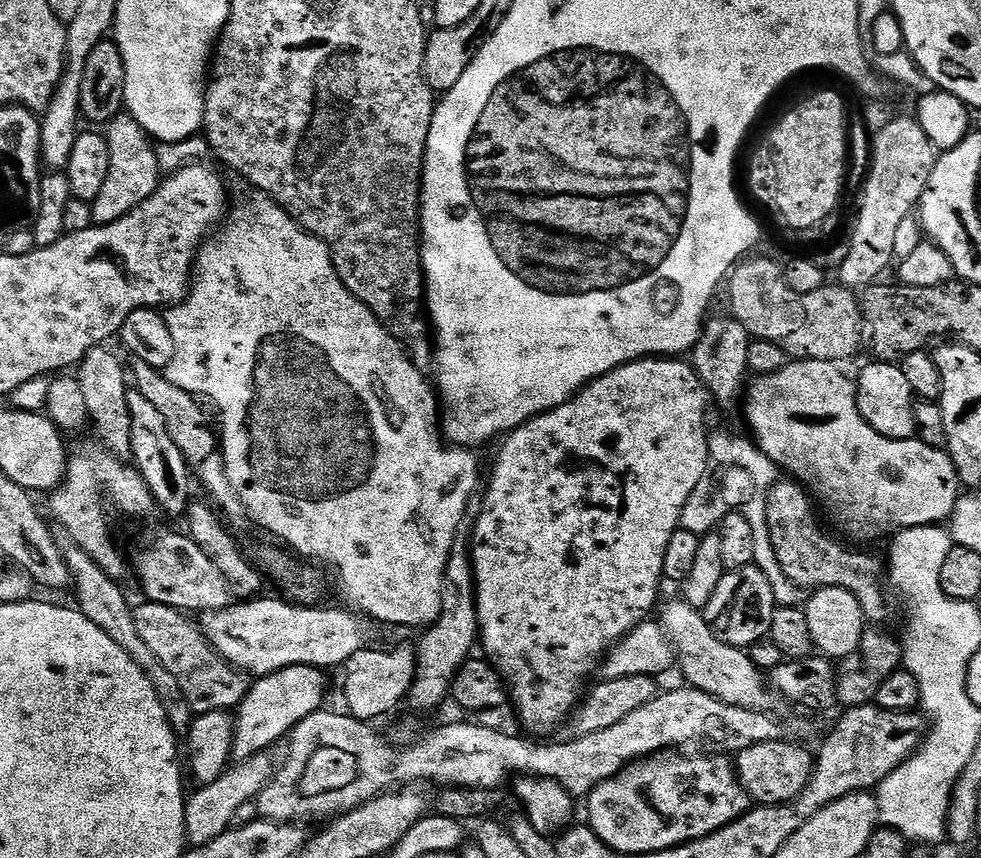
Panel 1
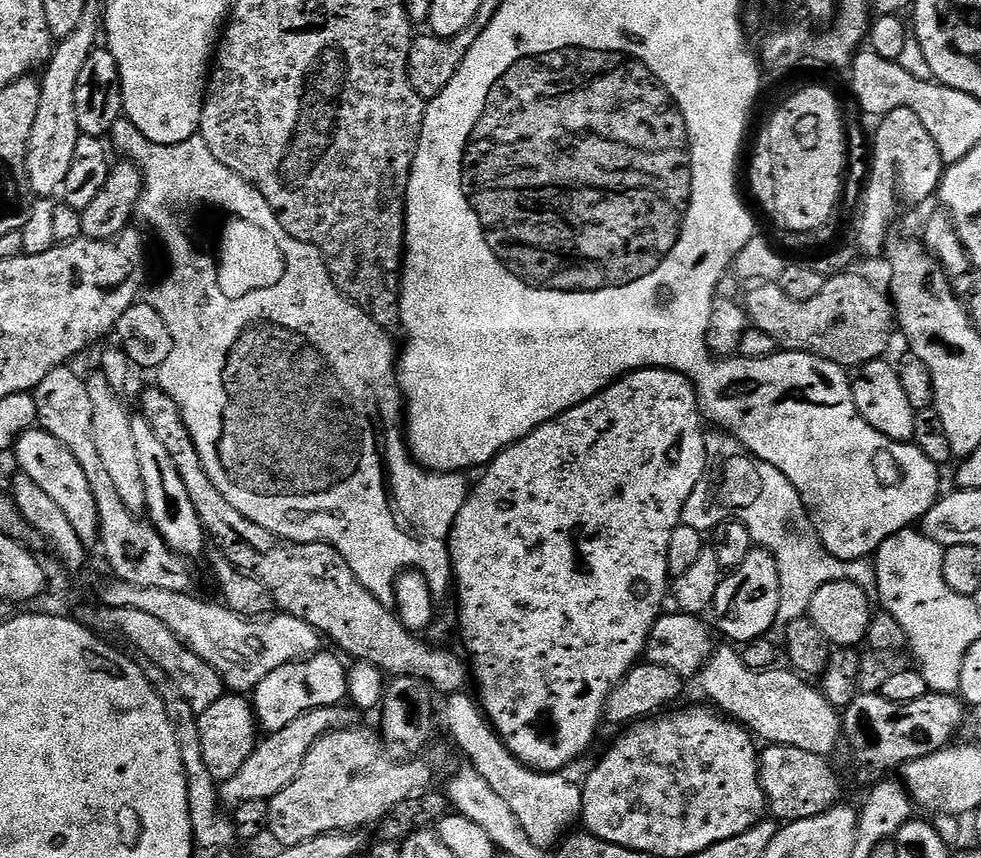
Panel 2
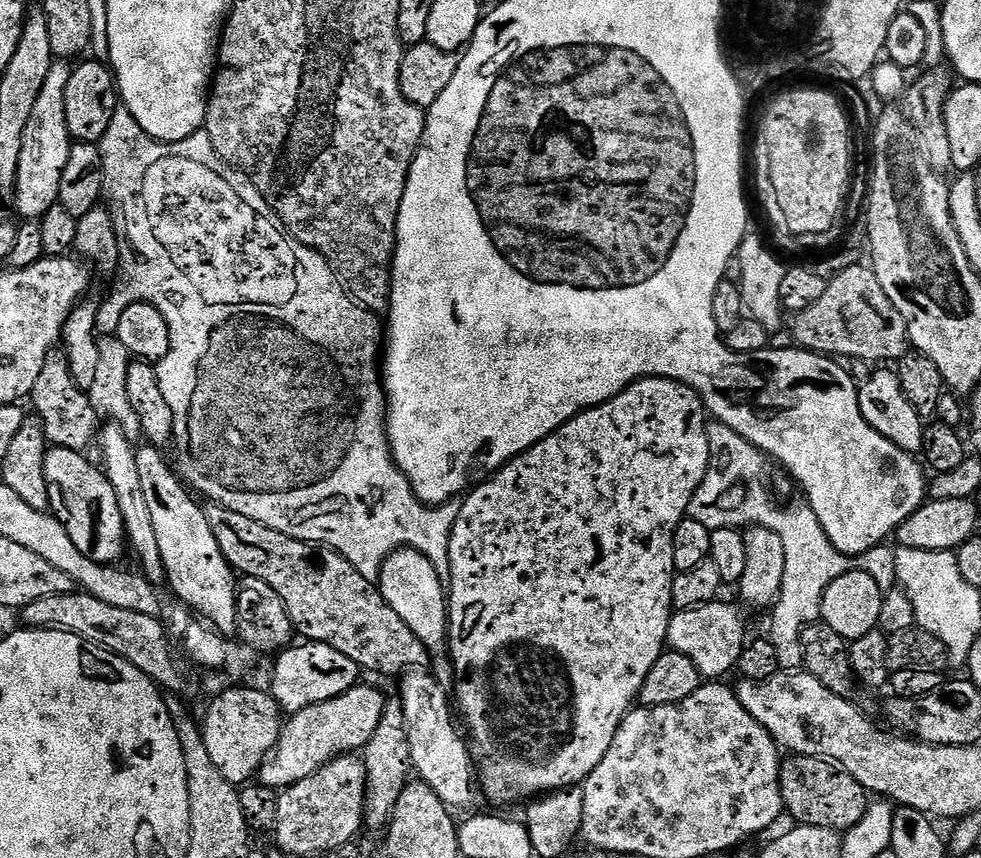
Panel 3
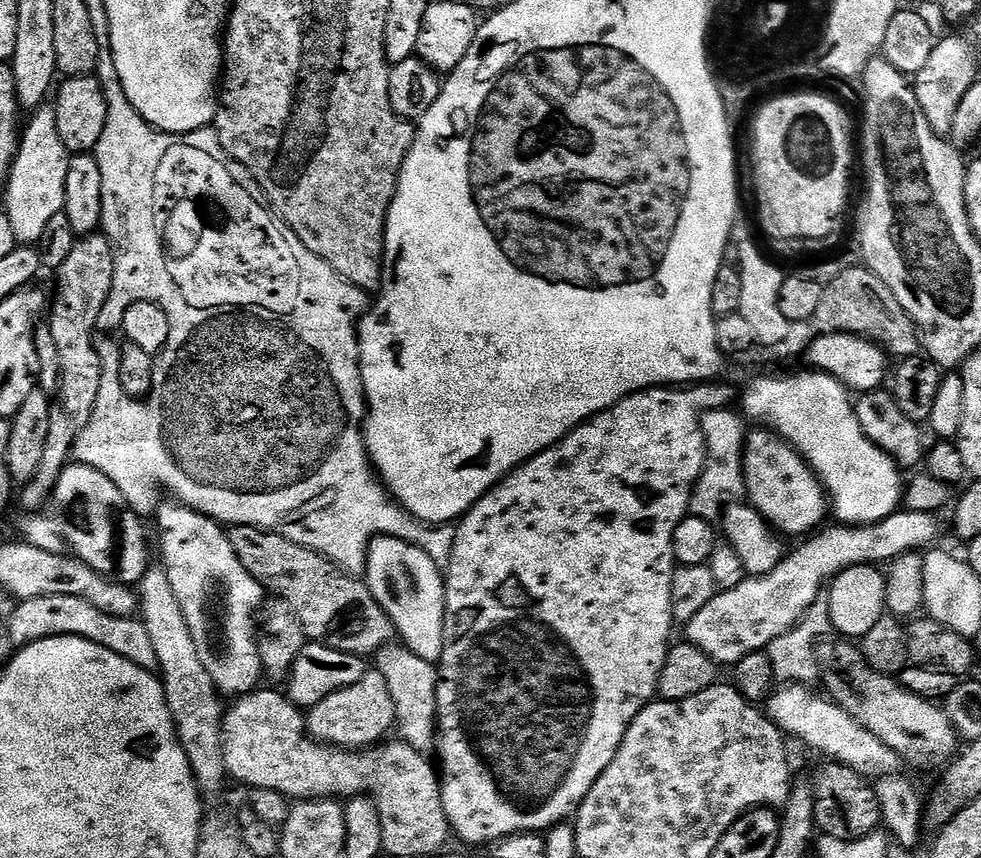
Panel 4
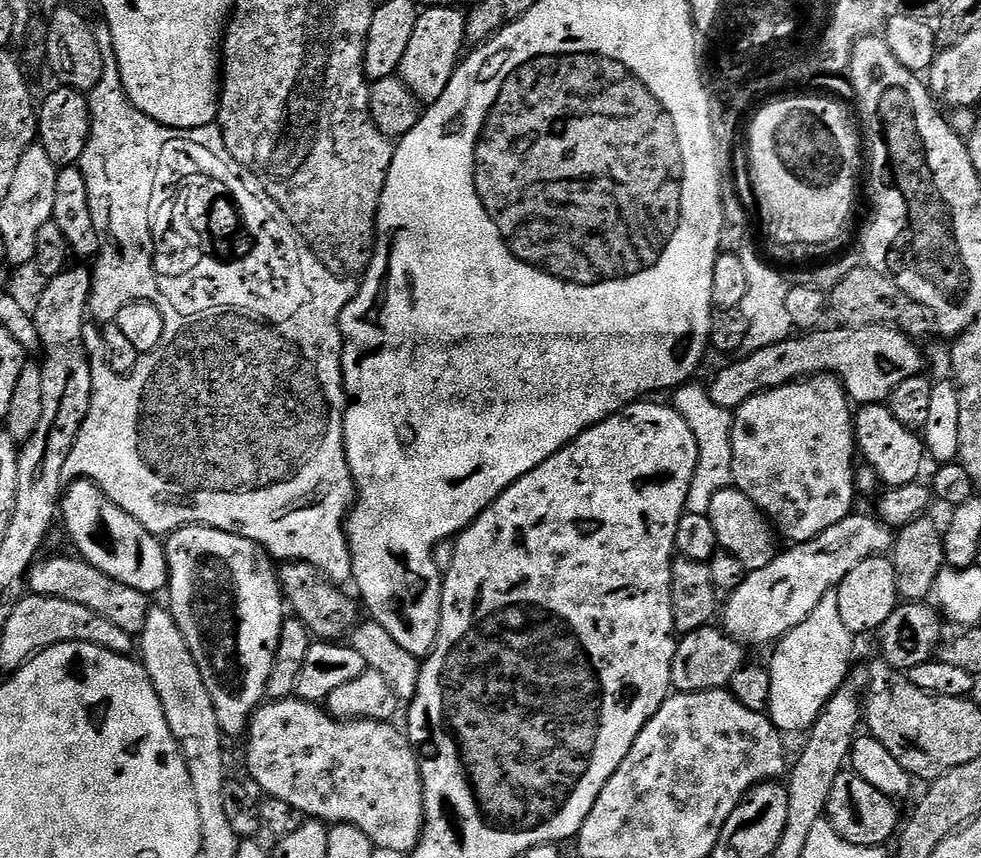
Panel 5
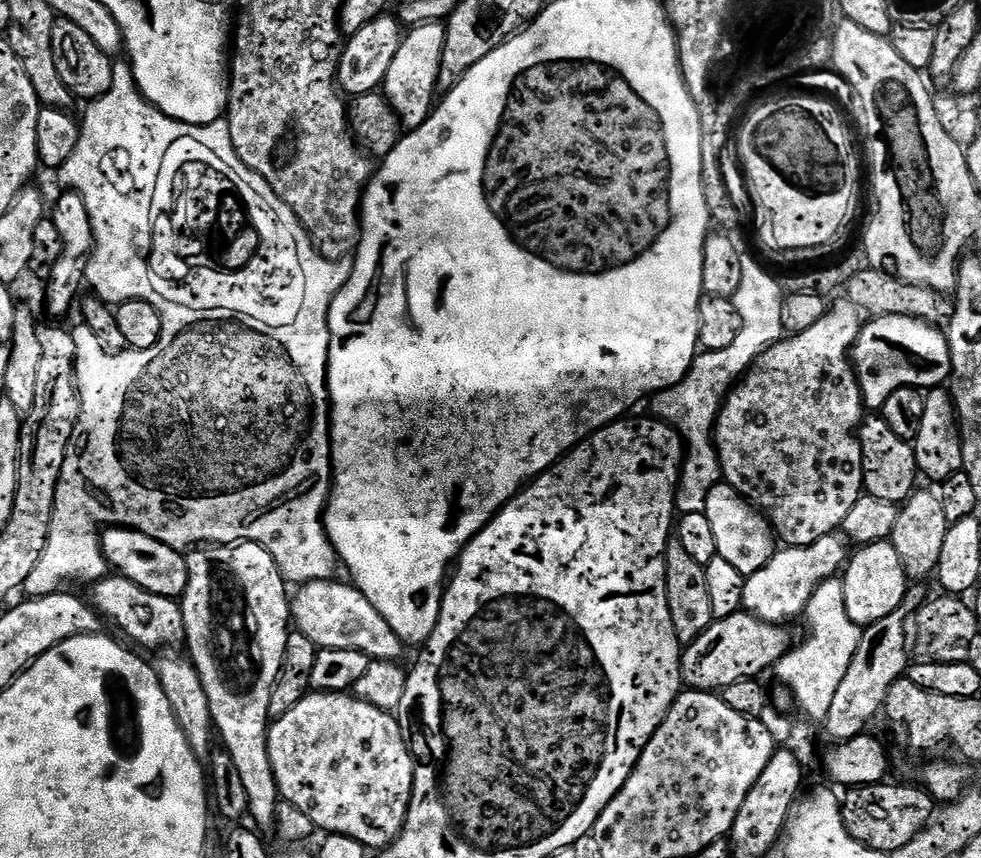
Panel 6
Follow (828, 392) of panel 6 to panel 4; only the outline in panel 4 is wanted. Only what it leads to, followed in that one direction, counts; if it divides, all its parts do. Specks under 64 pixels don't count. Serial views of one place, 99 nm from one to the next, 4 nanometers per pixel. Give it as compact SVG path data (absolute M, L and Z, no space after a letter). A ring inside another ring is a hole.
M749 431L744 441L744 487L747 499L777 533L799 538L815 533L825 523L824 515L827 517L830 512L824 484L791 444L787 444L775 432L756 431L760 432Z

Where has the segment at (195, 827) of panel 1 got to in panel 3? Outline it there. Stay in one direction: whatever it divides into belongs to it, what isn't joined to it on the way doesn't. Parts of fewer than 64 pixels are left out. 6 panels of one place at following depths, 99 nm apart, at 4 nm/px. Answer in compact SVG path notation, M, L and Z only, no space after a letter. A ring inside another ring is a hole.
M357 683L355 688L346 690L346 694L338 694L338 698L330 698L330 702L318 702L314 706L306 706L306 710L291 713L283 721L275 749L264 758L264 765L258 773L259 783L266 788L283 790L302 782L302 778L310 778L310 774L314 774L336 757L356 754L364 749L374 735L374 730L378 730L378 722L382 722L386 699L385 693L382 694L378 689L364 683Z

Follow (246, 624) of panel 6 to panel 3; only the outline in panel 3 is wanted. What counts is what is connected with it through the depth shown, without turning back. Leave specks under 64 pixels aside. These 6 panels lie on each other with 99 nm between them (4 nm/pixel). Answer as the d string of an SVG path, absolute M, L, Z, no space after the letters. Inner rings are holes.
M140 446L136 450L138 475L142 478L146 507L154 521L158 550L162 550L167 587L172 587L171 595L175 599L191 608L199 619L217 632L235 633L237 573L226 562L222 550L218 550L218 542L210 530L210 522L206 522L203 507L199 503L196 505L197 497L186 487L177 469L164 461L164 455L161 449L151 446Z

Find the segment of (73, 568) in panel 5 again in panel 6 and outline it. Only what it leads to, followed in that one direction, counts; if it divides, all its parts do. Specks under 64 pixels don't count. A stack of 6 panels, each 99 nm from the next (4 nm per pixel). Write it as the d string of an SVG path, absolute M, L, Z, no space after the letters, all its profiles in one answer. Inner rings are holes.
M109 574L103 580L95 581L91 585L92 596L90 603L101 617L116 620L116 624L133 640L133 645L144 648L164 648L160 650L176 650L185 643L184 615L176 600L171 600L158 594L150 594L142 590L134 582L130 582L122 575Z

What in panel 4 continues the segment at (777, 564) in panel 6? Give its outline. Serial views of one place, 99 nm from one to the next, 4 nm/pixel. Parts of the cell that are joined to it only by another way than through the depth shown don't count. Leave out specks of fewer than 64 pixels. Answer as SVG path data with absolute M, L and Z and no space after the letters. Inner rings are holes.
M898 510L877 524L825 527L823 530L817 531L811 538L805 539L801 543L805 543L801 548L796 548L793 552L791 549L780 561L780 564L774 566L774 570L770 570L770 574L748 576L741 584L734 586L734 590L717 591L716 596L710 598L709 604L704 609L698 610L698 614L694 614L694 618L690 618L690 622L686 626L687 643L698 646L720 666L724 666L724 664L734 666L739 660L746 658L746 654L765 651L772 645L774 638L782 638L804 619L810 606L821 599L826 585L842 570L859 564L884 566L897 560L899 556L906 555L907 552L931 549L935 545L932 543L940 536L940 519L941 517L935 512L918 514L917 512Z

